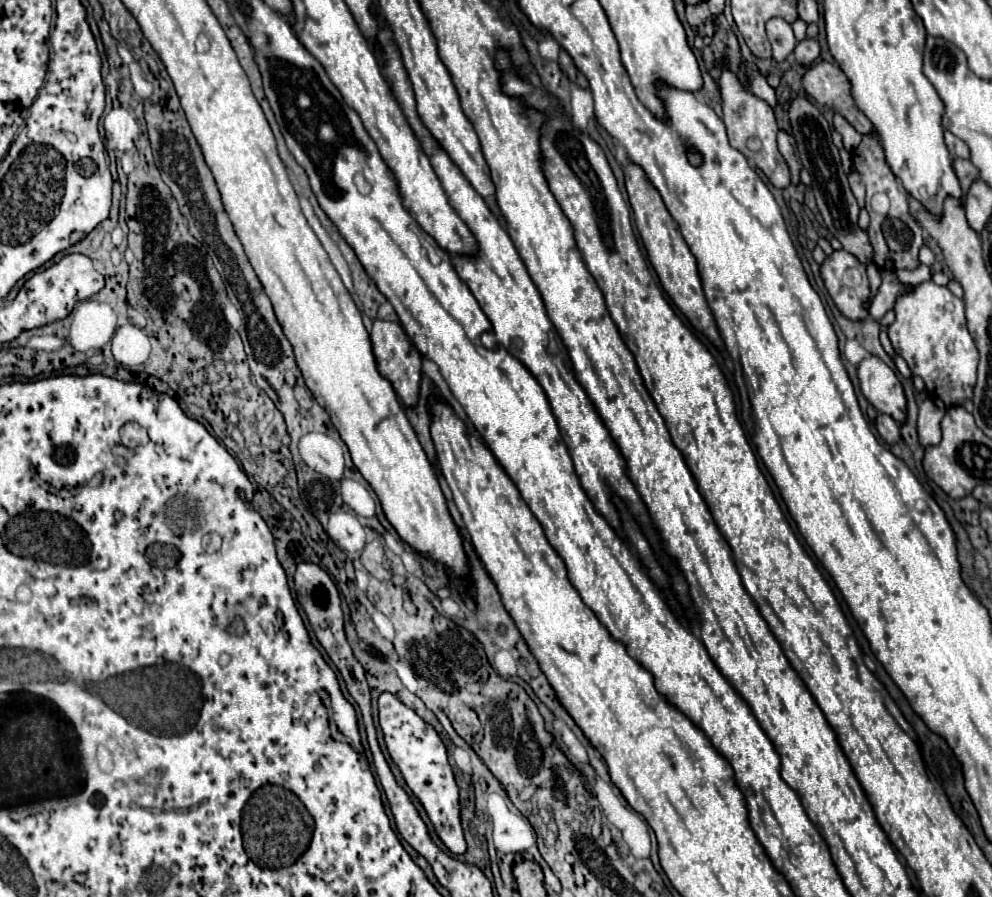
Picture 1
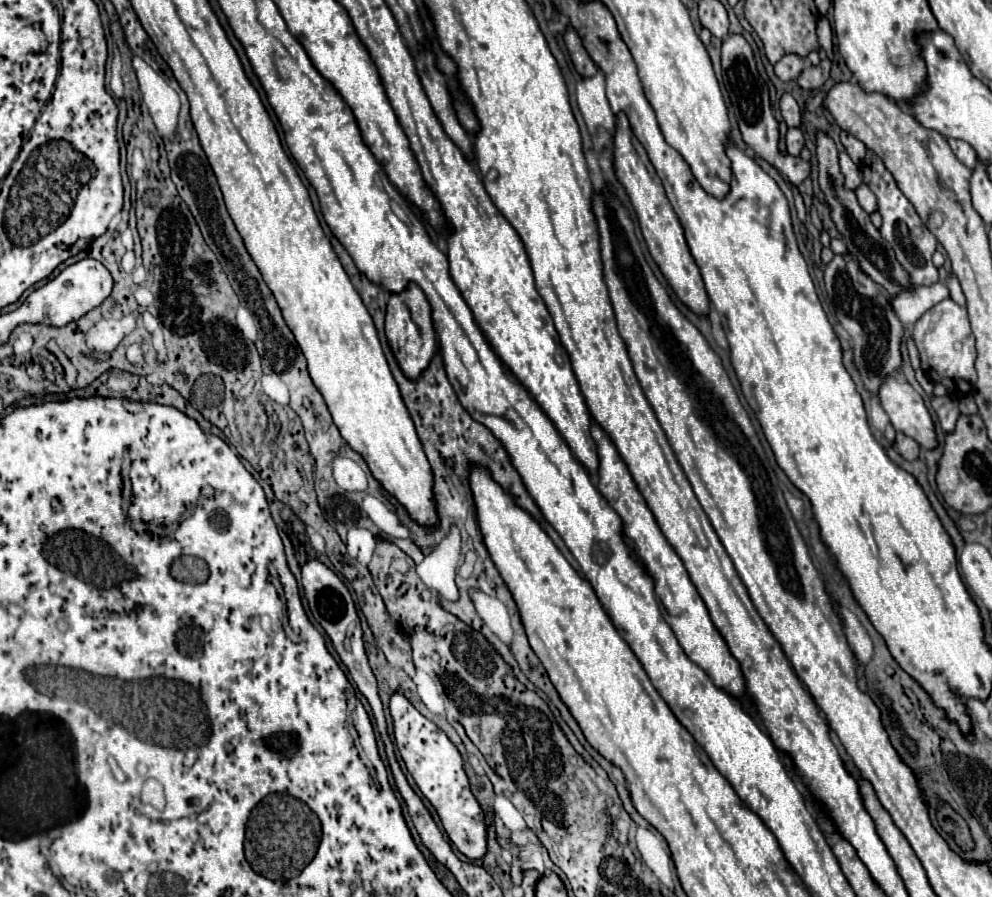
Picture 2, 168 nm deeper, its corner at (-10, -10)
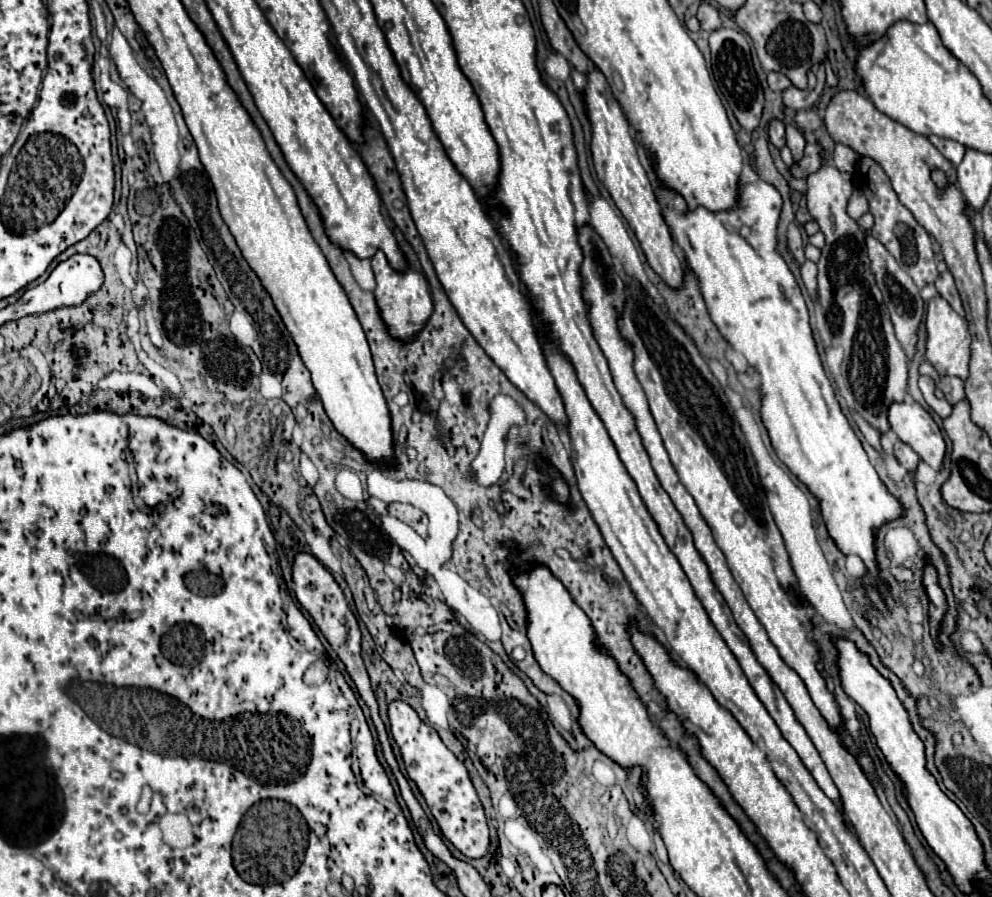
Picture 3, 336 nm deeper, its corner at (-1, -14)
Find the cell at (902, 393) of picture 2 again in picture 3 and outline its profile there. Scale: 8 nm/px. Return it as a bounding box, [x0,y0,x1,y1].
[889,400,947,472]

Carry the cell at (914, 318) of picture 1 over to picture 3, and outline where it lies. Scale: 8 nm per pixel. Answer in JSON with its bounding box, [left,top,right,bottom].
[925,294,971,378]

